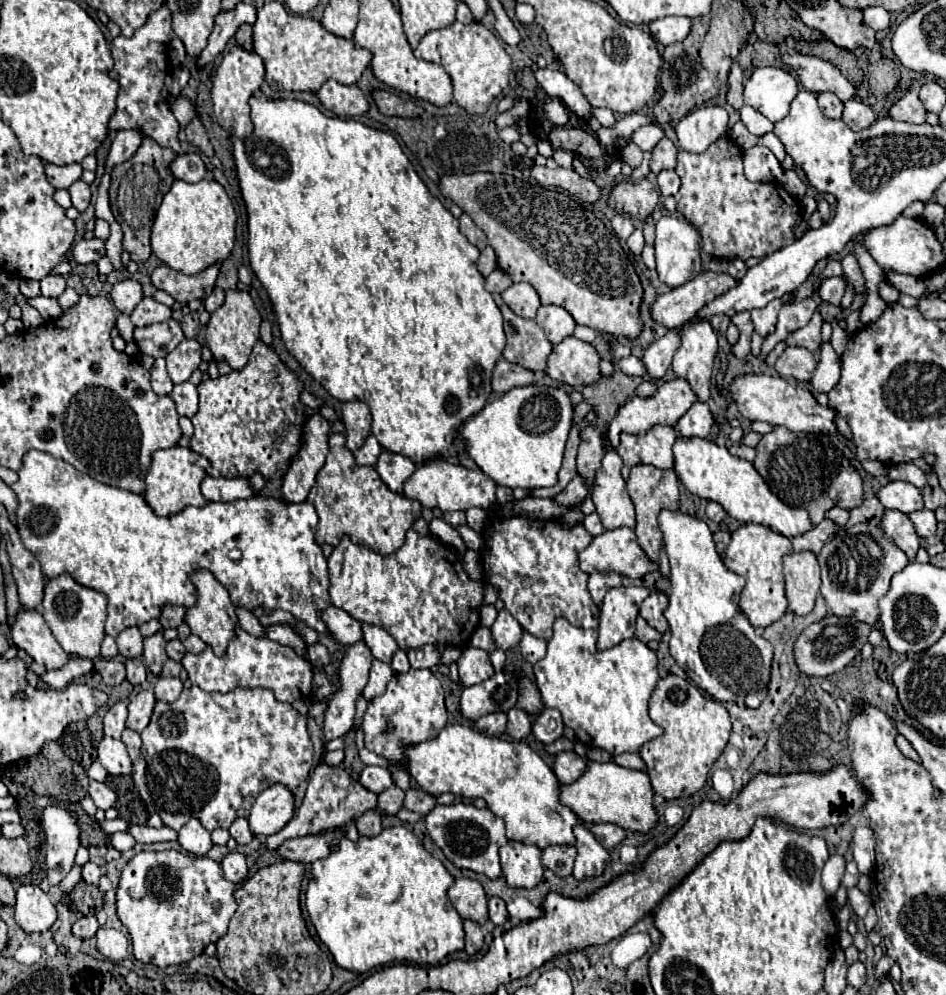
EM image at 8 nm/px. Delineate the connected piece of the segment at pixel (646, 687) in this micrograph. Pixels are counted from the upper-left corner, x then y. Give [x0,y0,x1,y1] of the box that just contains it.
[533,617,663,755]

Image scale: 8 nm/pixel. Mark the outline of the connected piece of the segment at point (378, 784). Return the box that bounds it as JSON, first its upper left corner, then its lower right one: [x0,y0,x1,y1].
[359,765,393,793]

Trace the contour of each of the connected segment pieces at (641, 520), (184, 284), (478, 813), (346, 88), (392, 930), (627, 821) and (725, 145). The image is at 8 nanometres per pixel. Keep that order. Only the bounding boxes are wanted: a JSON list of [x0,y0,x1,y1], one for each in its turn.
[[627,465,679,561],[151,265,219,303],[427,803,507,879],[317,81,369,117],[305,827,463,973],[559,761,655,831],[677,135,801,259]]

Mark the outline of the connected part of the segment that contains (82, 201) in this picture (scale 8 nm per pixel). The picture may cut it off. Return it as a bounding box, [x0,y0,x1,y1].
[69,181,91,213]

